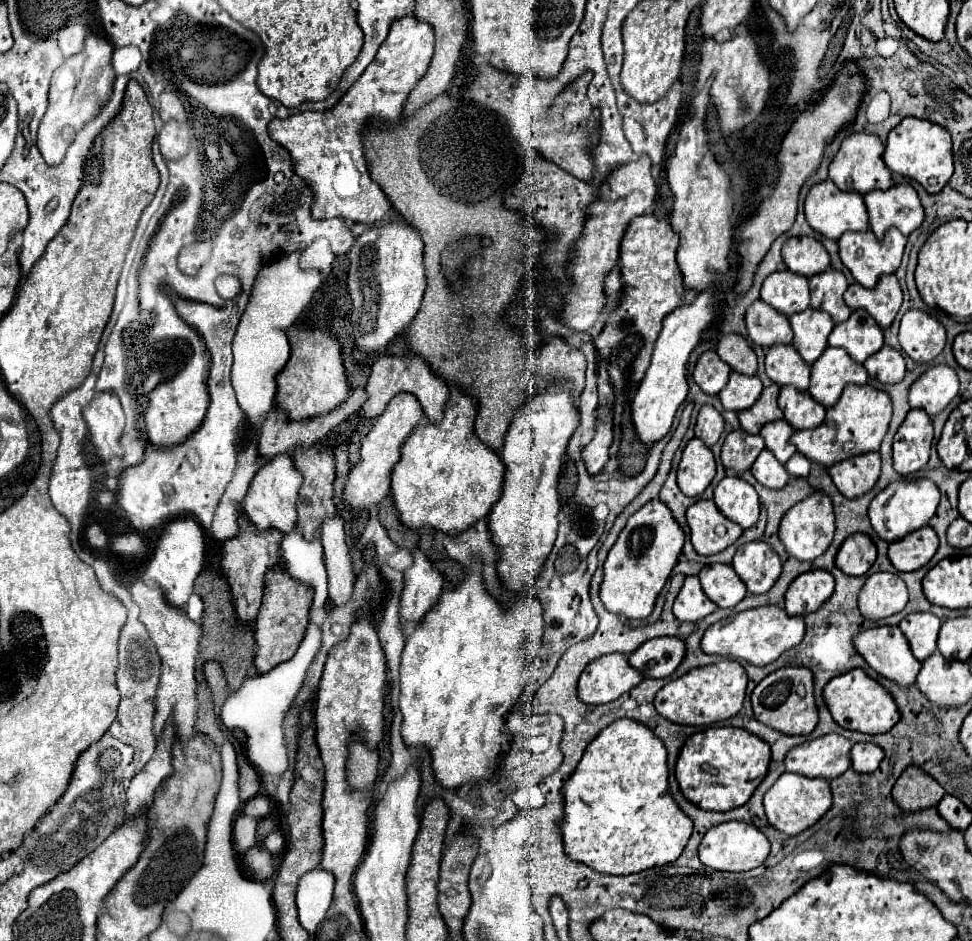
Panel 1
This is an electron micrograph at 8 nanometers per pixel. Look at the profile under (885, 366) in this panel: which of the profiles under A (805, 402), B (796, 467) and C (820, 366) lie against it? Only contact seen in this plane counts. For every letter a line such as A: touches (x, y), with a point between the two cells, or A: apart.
A: apart
B: apart
C: touches (865, 371)

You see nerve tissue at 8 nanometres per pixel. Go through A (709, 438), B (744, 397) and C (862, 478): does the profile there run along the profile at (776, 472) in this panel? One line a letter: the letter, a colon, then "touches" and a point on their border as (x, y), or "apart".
A: apart
B: apart
C: apart

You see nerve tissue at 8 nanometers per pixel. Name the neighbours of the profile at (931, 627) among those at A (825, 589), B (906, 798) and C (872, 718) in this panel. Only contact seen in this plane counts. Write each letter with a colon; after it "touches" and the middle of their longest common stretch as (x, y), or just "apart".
A: apart
B: apart
C: apart

